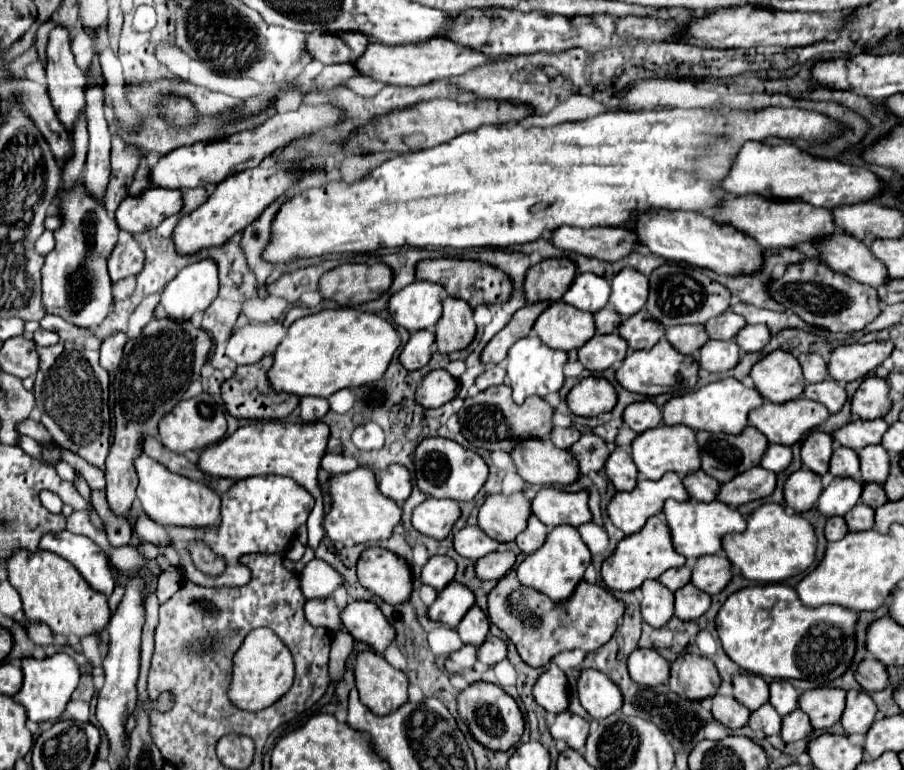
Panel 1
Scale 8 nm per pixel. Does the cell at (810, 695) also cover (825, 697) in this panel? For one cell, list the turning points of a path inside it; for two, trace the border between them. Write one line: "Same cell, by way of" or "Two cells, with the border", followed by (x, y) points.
Same cell, by way of (818, 697)

